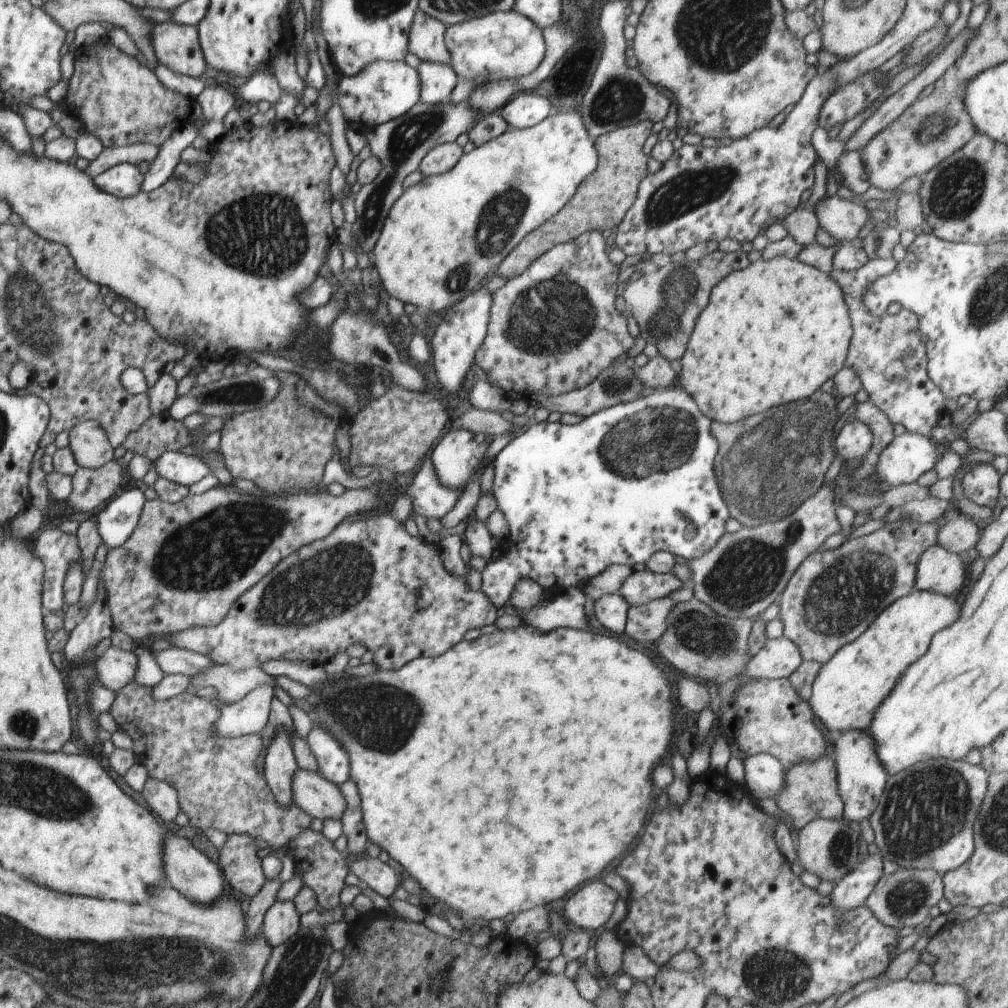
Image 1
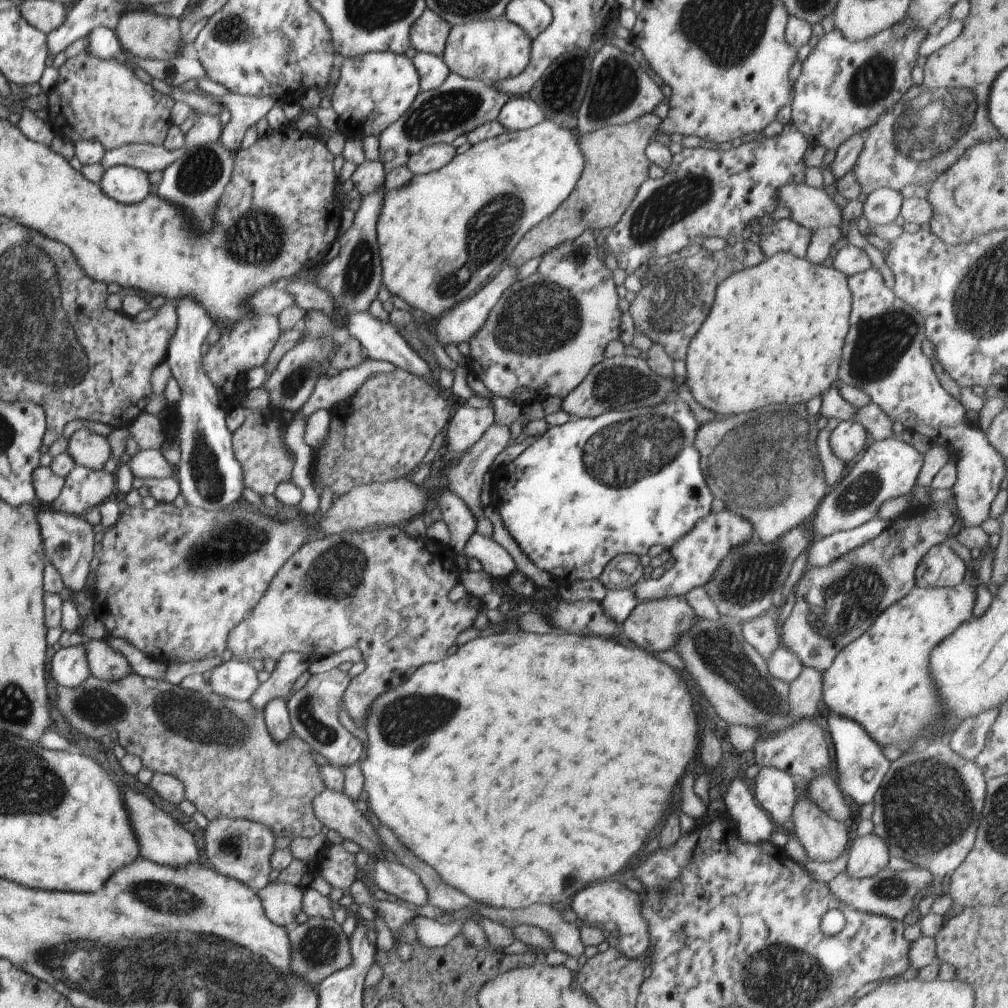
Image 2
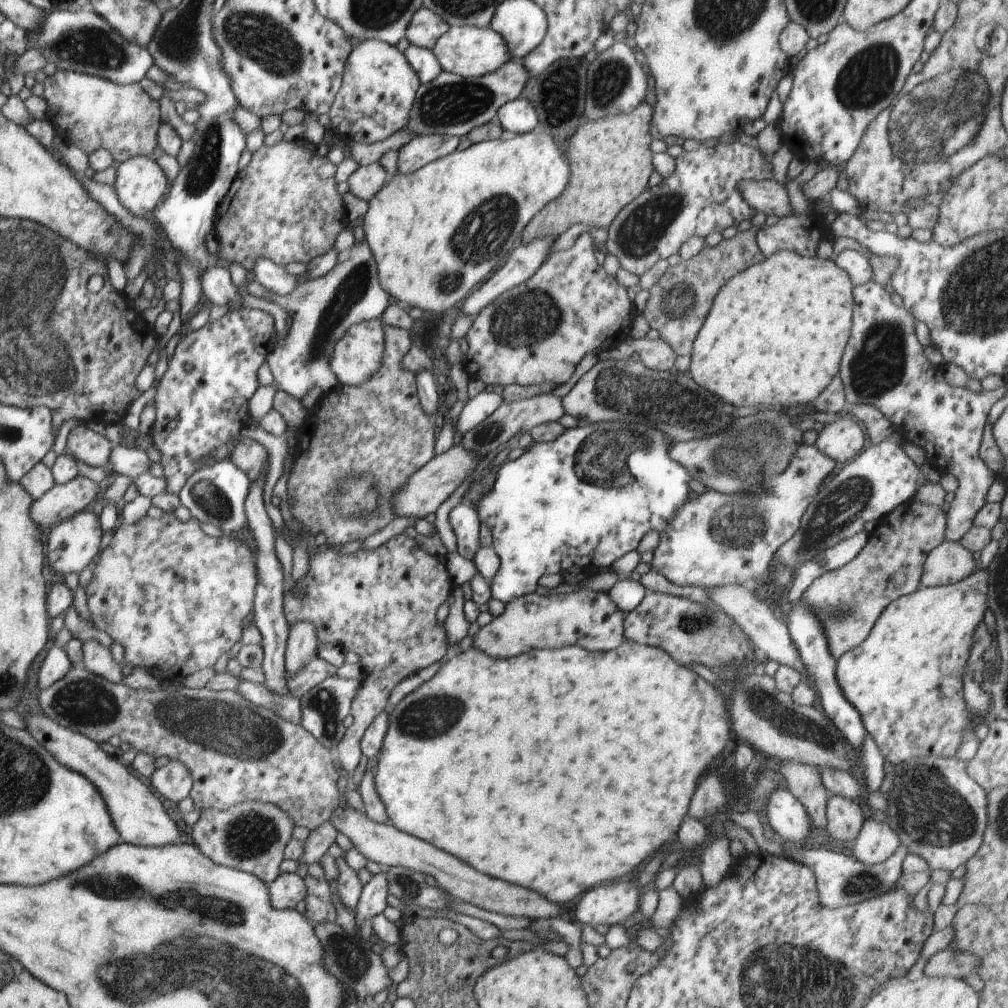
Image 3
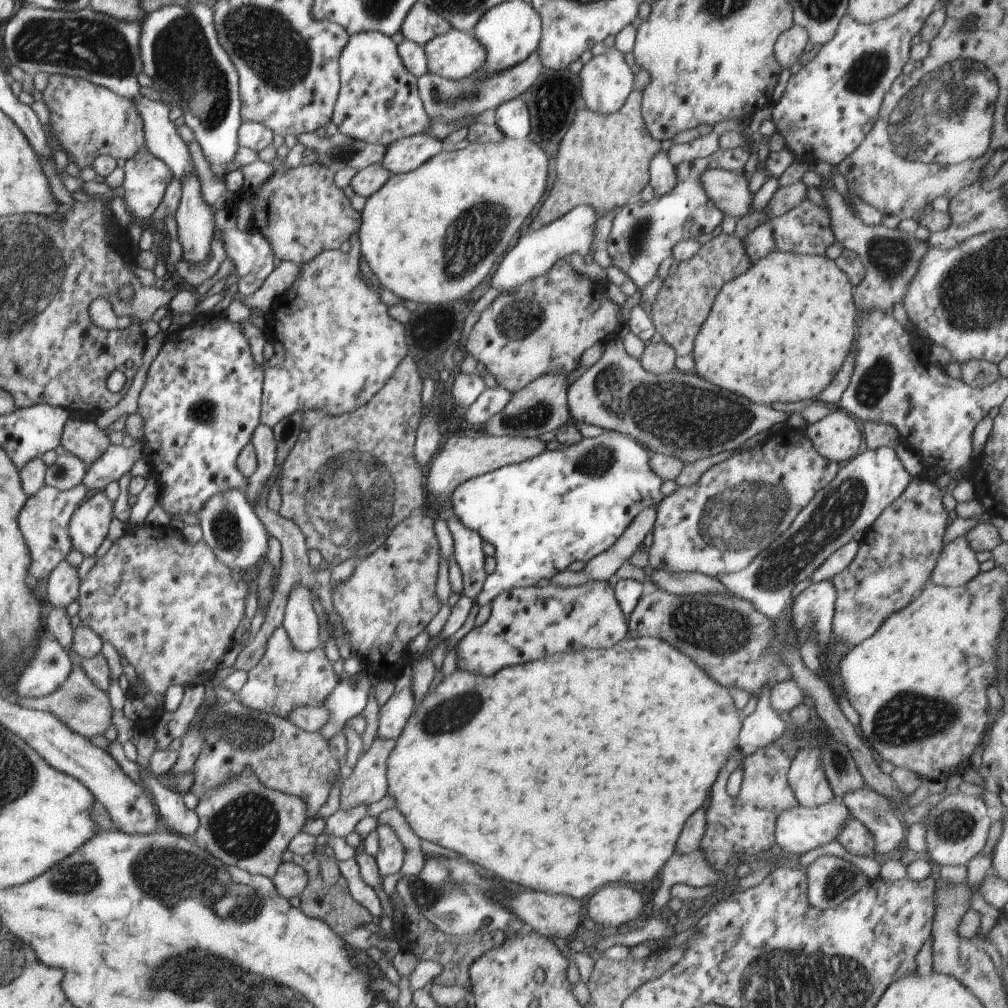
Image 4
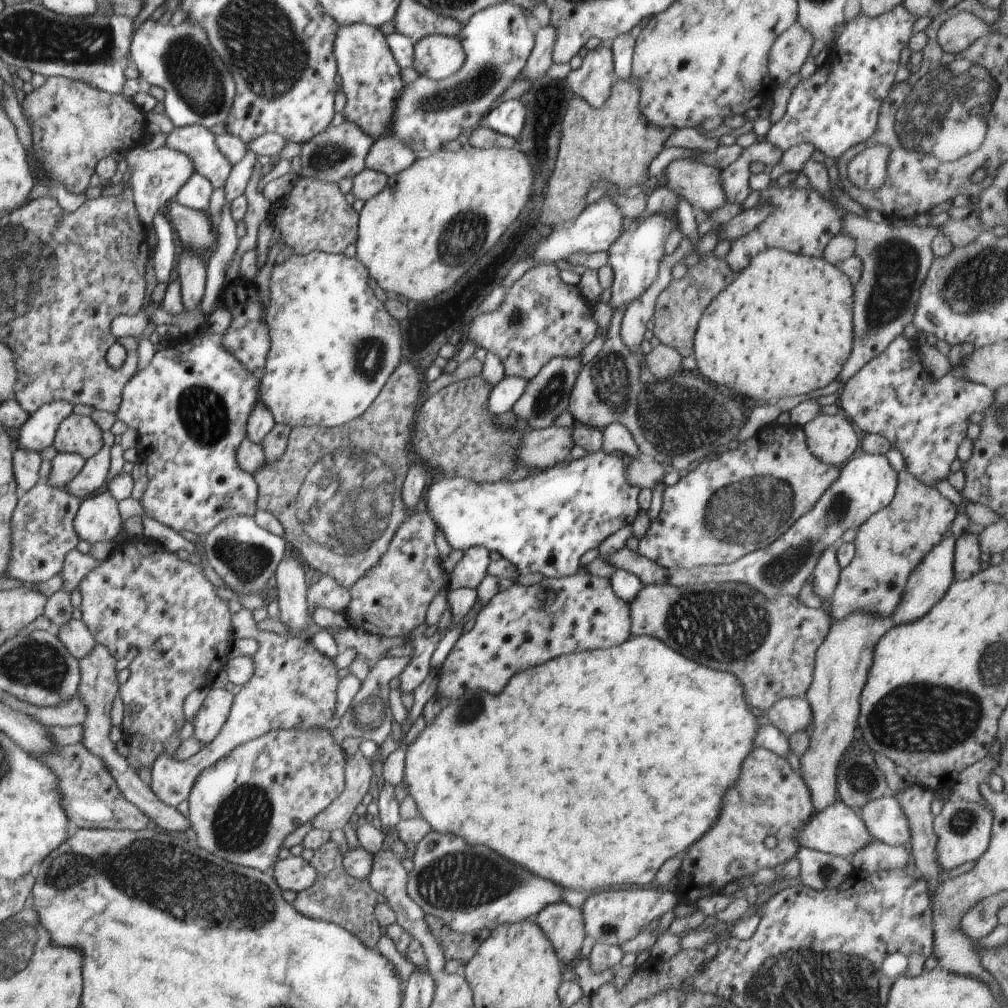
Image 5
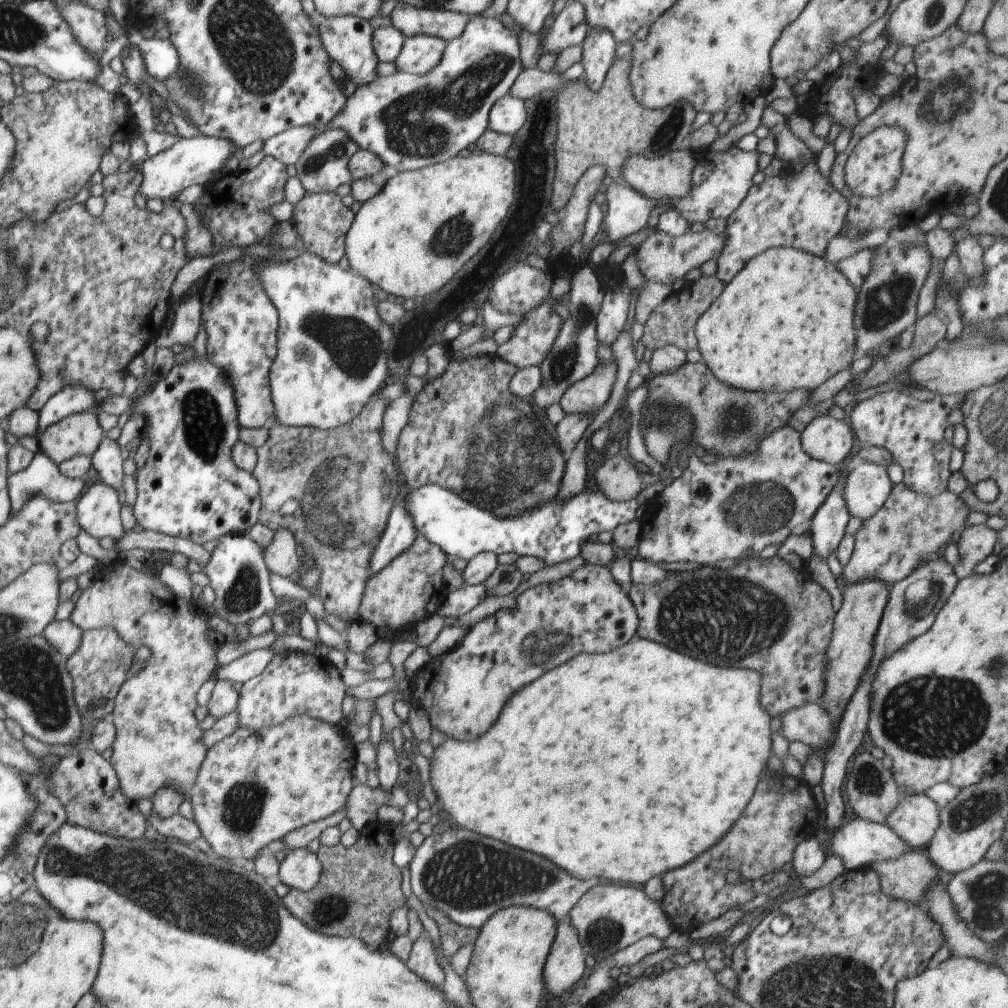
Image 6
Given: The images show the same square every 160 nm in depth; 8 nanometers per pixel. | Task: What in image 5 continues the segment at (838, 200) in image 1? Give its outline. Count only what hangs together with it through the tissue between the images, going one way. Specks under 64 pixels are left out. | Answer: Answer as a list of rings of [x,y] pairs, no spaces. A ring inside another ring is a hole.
[[[694,159],[673,160],[663,170],[666,187],[708,213],[726,202],[723,186],[719,181],[720,173],[717,168]]]

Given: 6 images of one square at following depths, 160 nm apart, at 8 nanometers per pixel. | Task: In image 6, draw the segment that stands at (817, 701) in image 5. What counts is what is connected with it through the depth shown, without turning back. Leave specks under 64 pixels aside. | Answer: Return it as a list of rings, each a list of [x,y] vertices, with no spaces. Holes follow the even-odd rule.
[[[866,579],[850,583],[842,592],[842,605],[836,613],[831,641],[827,648],[829,661],[825,671],[825,694],[819,702],[837,722],[842,718],[860,677],[869,669],[869,660],[873,655],[873,638],[889,599],[889,589],[889,584],[883,580]]]

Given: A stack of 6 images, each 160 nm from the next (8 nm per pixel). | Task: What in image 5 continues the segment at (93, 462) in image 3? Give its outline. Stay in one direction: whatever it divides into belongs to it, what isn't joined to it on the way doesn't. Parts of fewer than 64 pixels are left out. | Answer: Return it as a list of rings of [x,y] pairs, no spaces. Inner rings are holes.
[[[70,414],[59,426],[53,446],[58,453],[77,453],[86,460],[103,447],[102,434],[91,417]]]

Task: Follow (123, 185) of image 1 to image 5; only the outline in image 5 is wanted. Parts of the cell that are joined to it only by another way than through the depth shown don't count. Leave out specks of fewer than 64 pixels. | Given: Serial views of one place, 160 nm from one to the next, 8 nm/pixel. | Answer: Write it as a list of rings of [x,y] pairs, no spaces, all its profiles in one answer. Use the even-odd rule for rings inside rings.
[[[139,144],[124,154],[128,170],[130,170],[130,188],[132,188],[133,202],[138,212],[140,224],[151,230],[154,216],[168,205],[178,190],[188,182],[188,178],[194,174],[194,164],[190,158],[178,150],[169,147],[158,148],[158,150],[146,150],[145,144]]]

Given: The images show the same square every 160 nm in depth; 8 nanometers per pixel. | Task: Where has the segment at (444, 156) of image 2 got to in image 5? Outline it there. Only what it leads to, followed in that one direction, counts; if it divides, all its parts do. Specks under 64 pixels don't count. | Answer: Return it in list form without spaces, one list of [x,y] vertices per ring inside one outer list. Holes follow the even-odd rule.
[[[394,137],[376,139],[365,158],[365,168],[394,176],[416,160],[415,152]]]

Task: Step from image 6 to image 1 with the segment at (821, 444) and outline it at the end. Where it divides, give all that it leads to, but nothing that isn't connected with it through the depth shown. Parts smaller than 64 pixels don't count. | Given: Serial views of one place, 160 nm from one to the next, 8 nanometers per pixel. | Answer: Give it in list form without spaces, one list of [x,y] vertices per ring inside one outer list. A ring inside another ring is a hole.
[[[853,421],[846,424],[837,434],[835,450],[846,460],[862,458],[868,454],[873,443],[872,431],[868,425],[860,421]]]

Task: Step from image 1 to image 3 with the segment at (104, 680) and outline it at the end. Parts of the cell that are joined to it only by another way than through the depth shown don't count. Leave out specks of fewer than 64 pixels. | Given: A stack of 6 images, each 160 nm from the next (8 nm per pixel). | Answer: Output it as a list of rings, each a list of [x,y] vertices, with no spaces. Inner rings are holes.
[[[88,639],[83,642],[82,647],[83,664],[90,672],[113,682],[123,682],[121,669],[123,663],[116,663],[112,658],[110,650],[104,647],[99,640]]]

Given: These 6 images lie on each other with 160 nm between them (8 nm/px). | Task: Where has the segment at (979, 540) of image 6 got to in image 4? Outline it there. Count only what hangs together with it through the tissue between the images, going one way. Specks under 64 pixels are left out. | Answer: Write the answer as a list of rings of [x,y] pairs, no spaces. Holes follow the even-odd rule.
[[[961,536],[944,546],[930,580],[941,587],[959,587],[970,582],[978,573],[976,552],[971,549],[967,538]]]

